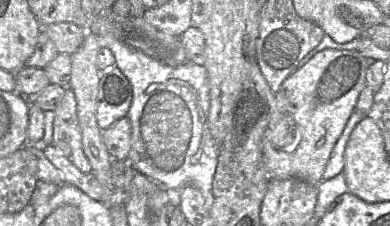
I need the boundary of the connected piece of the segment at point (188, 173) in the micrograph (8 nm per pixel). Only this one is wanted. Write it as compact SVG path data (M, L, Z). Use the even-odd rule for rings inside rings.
M112 36L98 37L98 40L101 47L106 47L113 53L115 66L125 75L132 86L133 97L127 114L132 126L131 148L127 159L122 161L127 161L132 168L173 194L183 186L190 184L196 187L206 199L211 197L219 148L208 129L210 94L205 67L191 62L177 67L168 66L125 45Z

